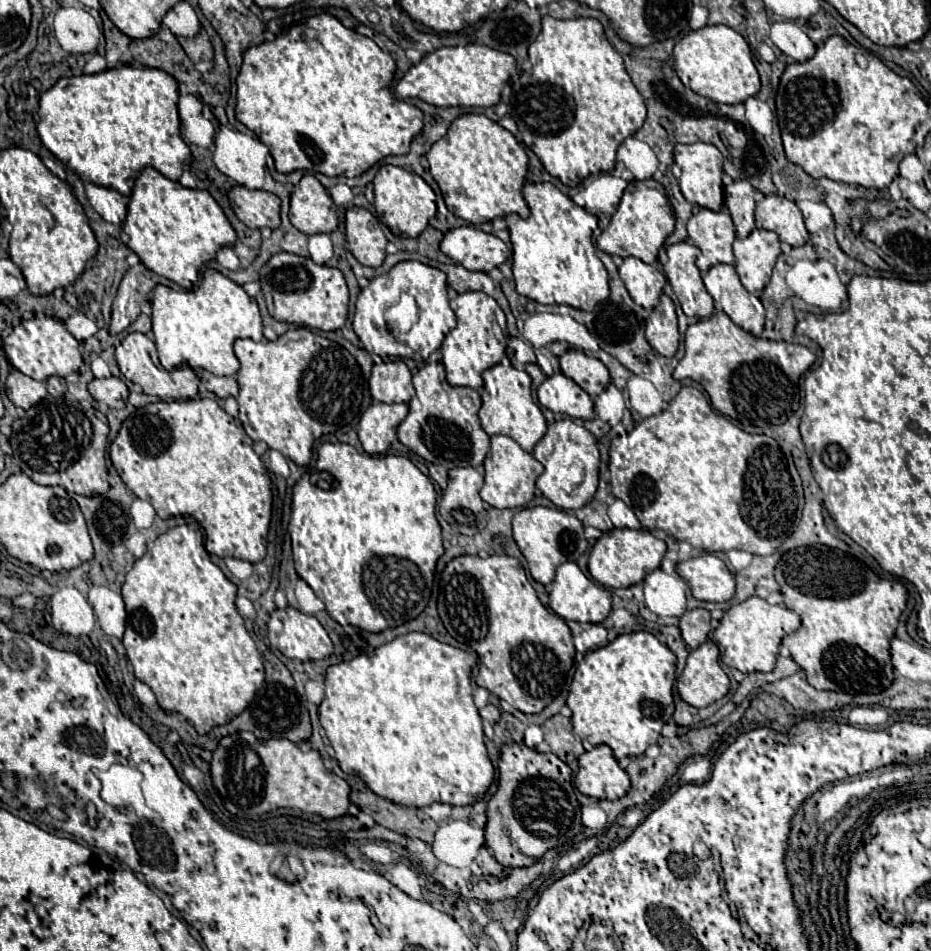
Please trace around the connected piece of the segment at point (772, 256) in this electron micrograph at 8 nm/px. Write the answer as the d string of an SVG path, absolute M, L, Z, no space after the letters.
M753 229L749 237L735 239L735 269L743 287L749 293L759 295L771 279L773 265L781 253L779 237L773 231Z

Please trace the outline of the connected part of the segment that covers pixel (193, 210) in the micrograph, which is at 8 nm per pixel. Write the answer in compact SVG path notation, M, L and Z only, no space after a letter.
M153 167L143 169L135 181L131 201L127 207L127 219L123 223L123 231L129 237L129 249L139 255L141 263L147 269L151 269L153 273L157 273L161 277L167 277L169 281L181 285L183 289L195 289L199 285L201 267L205 263L213 261L221 247L235 245L235 229L231 229L231 223L227 221L223 209L209 195L209 191L187 189L179 181L171 181L171 179L163 177Z

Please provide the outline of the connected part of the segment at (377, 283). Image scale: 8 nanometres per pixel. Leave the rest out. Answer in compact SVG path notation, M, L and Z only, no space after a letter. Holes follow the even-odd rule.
M403 261L397 263L389 273L371 279L369 287L361 289L357 305L355 305L355 319L353 319L353 331L361 339L363 347L369 353L377 353L379 357L395 357L395 359L415 359L425 361L433 351L437 351L445 339L445 335L455 329L457 319L455 313L449 307L447 297L447 277L443 271L423 265L419 261ZM401 293L409 293L415 297L415 301L421 307L419 321L401 335L399 331L391 329L385 321L385 309L399 301Z

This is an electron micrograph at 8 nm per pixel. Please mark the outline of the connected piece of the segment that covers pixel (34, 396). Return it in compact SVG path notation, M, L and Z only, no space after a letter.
M21 371L9 373L5 391L7 391L7 397L13 401L13 405L21 407L21 409L29 409L31 405L37 405L43 397L47 397L45 383L35 381L31 377L23 375Z

